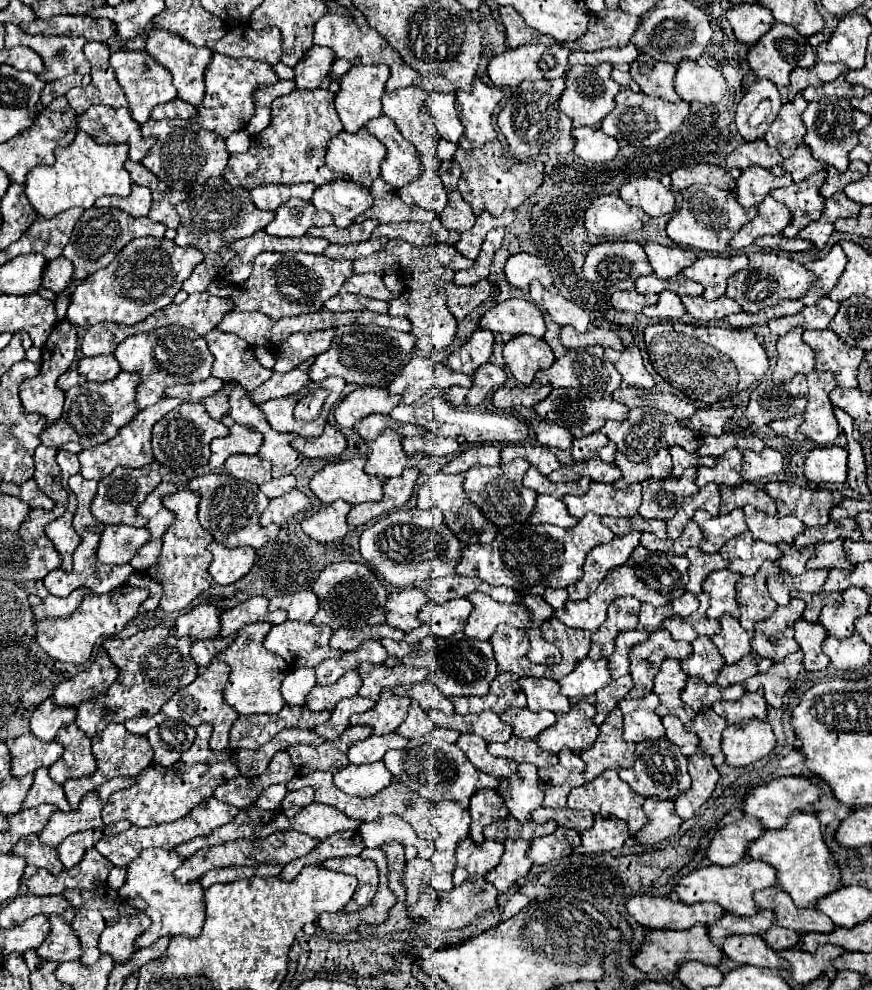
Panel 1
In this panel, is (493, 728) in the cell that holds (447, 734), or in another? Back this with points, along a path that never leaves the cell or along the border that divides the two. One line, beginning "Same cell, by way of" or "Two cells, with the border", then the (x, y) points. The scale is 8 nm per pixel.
Two cells, with the border (457, 733), (457, 730), (455, 730), (455, 728), (449, 728), (449, 726), (447, 726), (447, 718), (449, 718), (449, 716), (465, 716), (465, 714)

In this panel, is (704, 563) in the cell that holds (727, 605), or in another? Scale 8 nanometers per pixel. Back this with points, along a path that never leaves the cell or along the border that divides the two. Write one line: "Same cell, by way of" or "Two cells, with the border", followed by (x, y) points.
Two cells, with the border (704, 591), (702, 589), (703, 580), (705, 580), (705, 578), (711, 572), (720, 569), (728, 569)

